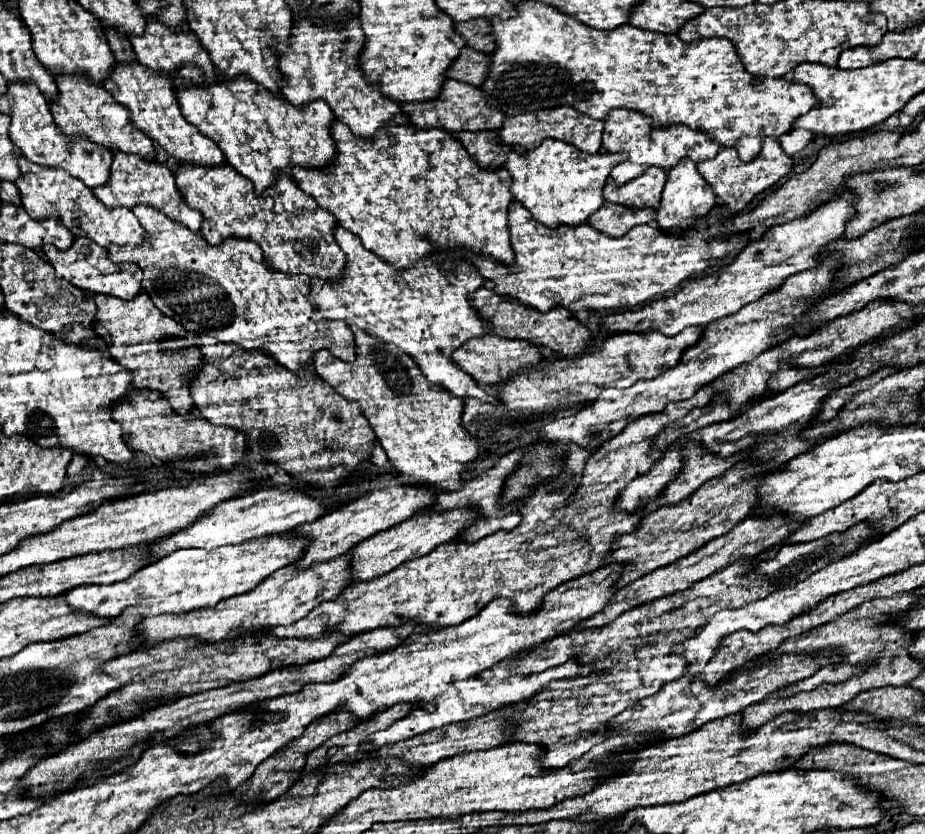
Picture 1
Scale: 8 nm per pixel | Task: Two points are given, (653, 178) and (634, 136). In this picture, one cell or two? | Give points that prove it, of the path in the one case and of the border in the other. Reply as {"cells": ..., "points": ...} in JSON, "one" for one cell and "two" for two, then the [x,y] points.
{"cells":"two","points":[[610,177],[618,185],[623,185],[633,181],[636,177],[640,177],[640,175],[643,175],[653,166],[660,167],[660,169],[667,172]]}

